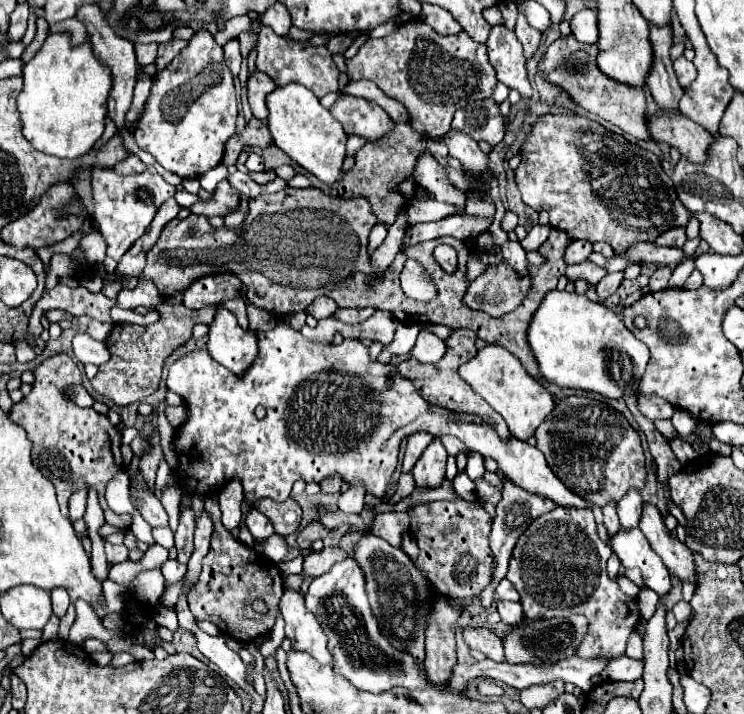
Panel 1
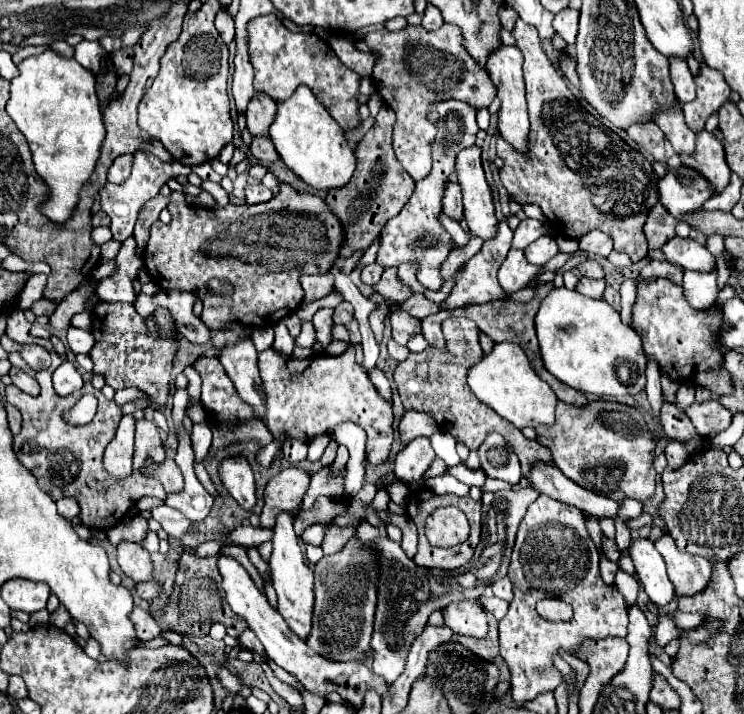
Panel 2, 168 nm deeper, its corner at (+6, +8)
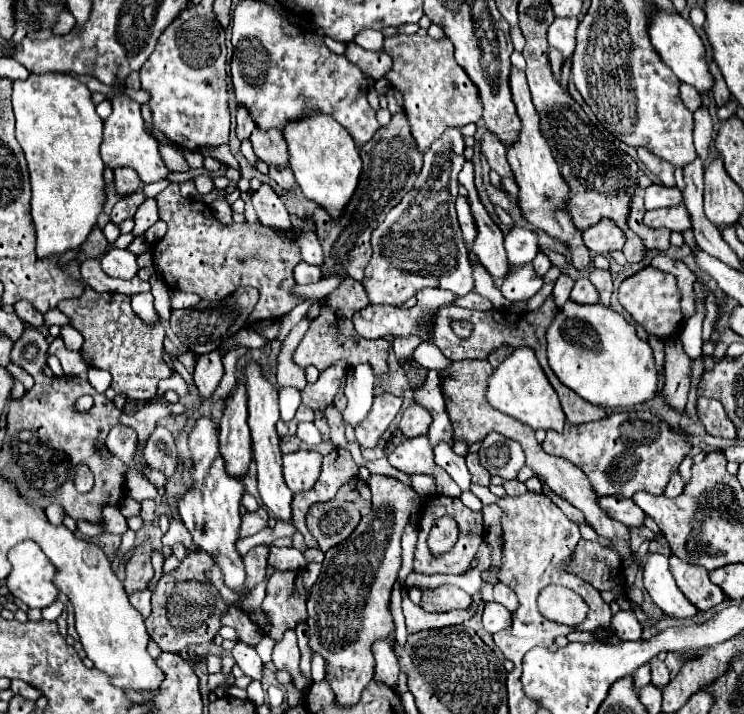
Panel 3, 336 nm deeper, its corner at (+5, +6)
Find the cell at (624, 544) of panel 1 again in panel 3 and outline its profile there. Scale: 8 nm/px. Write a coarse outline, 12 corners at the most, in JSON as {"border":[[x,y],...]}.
{"border":[[650,553],[644,587],[668,617],[698,609],[678,589],[668,557]]}

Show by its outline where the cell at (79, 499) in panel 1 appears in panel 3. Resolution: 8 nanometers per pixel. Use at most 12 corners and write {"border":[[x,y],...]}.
{"border":[[58,505],[46,509],[46,517],[52,525],[62,525],[66,511]]}

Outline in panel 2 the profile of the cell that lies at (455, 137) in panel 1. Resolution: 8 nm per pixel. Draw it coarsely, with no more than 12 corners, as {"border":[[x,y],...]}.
{"border":[[481,149],[457,155],[465,221],[473,237],[497,235]]}

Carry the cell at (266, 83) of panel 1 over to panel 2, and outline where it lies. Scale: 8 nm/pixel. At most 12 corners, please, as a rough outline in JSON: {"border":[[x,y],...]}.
{"border":[[257,95],[245,113],[251,137],[269,137],[277,105]]}

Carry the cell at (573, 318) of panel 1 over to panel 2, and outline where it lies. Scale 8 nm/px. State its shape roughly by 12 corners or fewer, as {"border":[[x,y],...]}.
{"border":[[553,289],[545,369],[595,397],[645,389],[641,337],[603,299]]}

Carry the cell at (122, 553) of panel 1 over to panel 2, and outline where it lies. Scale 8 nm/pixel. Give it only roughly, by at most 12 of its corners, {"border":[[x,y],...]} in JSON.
{"border":[[133,515],[127,525],[107,531],[113,545],[121,539],[141,543],[149,533],[149,521]]}

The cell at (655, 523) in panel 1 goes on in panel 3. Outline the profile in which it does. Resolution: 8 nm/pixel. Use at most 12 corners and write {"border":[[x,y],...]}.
{"border":[[670,555],[680,591],[700,611],[724,601],[708,569]]}

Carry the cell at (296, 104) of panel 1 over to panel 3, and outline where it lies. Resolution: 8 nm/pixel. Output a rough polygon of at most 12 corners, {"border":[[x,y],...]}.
{"border":[[312,109],[282,133],[304,197],[340,217],[362,159]]}

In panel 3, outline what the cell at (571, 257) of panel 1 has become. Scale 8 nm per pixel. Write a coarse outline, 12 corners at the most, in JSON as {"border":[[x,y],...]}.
{"border":[[540,251],[532,265],[538,275],[544,275],[550,269],[550,259]]}

